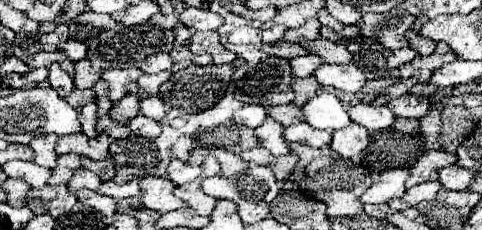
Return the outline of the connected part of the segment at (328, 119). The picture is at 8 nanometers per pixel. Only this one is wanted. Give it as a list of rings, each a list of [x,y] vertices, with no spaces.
[[[330,92],[316,94],[312,100],[306,102],[306,106],[302,110],[304,110],[306,122],[320,130],[334,132],[334,130],[340,130],[340,128],[352,124],[344,102],[336,94],[330,94]]]

